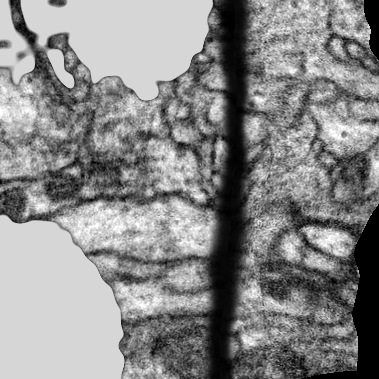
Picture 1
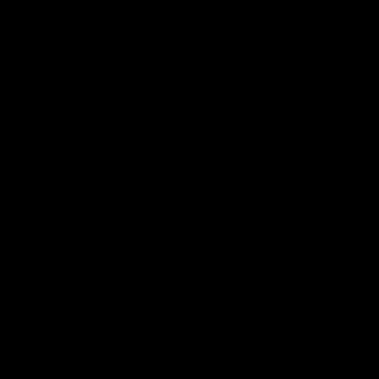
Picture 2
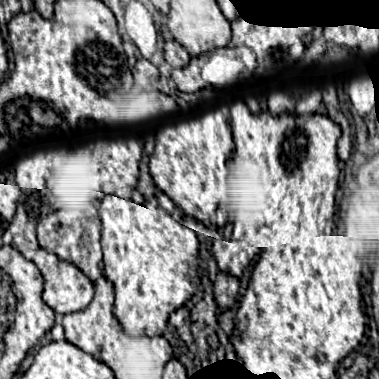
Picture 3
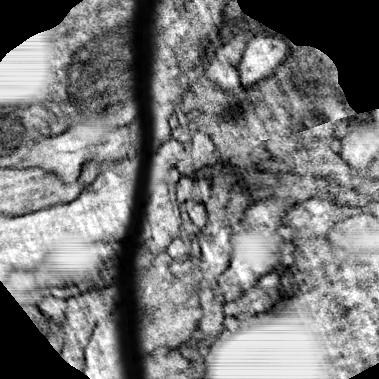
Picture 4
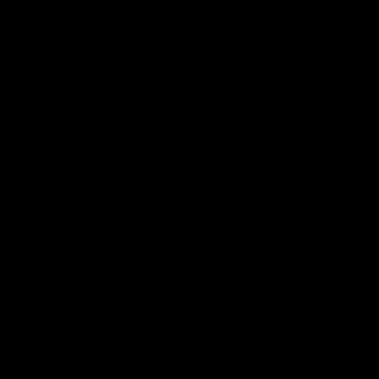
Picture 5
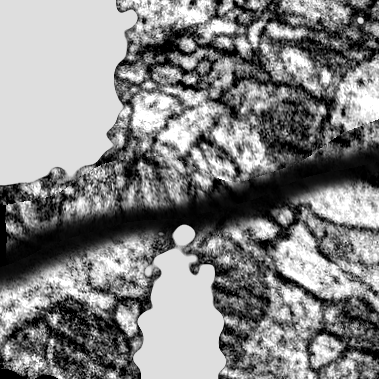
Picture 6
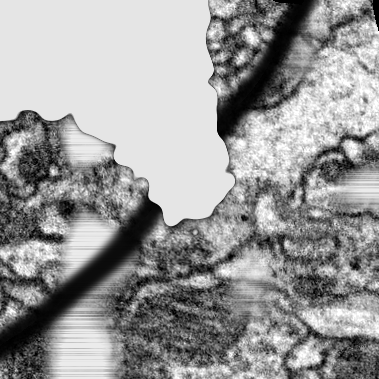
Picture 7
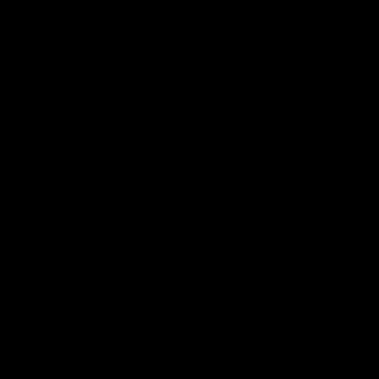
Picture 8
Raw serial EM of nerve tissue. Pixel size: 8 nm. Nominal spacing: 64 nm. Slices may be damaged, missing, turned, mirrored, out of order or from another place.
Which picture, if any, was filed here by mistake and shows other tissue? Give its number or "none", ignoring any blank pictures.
3

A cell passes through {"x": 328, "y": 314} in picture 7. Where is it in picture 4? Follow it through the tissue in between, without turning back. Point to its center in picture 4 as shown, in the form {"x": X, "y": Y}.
{"x": 66, "y": 153}

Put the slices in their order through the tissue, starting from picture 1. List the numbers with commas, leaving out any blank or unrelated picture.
1, 4, 6, 7

